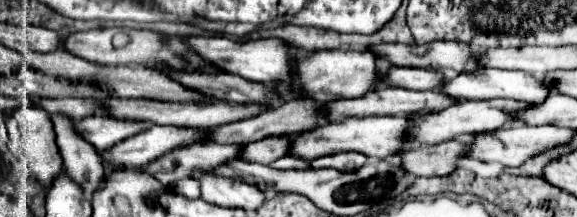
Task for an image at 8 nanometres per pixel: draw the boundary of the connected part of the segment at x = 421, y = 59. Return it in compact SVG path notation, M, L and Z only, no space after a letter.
M436 41L434 45L370 45L362 51L370 51L382 61L400 67L450 67L464 71L466 63L474 61L474 51L468 45L454 45L452 41Z

